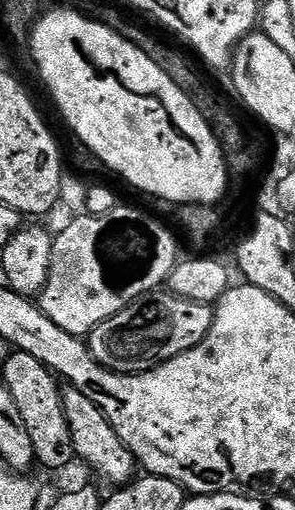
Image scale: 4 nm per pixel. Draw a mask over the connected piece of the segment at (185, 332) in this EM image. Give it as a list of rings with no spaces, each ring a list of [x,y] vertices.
[[[154,291],[144,297],[138,297],[126,309],[94,327],[87,334],[89,354],[112,373],[145,373],[148,369],[156,369],[161,362],[175,359],[195,348],[211,329],[213,311],[212,305],[176,297],[174,293],[168,291]]]

